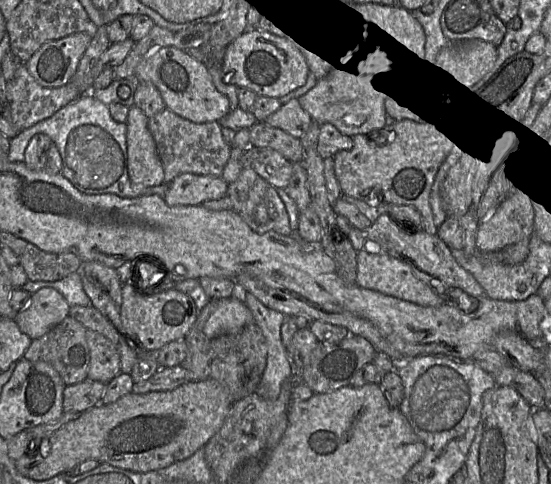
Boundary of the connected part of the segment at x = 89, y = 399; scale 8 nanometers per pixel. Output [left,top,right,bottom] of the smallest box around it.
[63,380,106,413]

